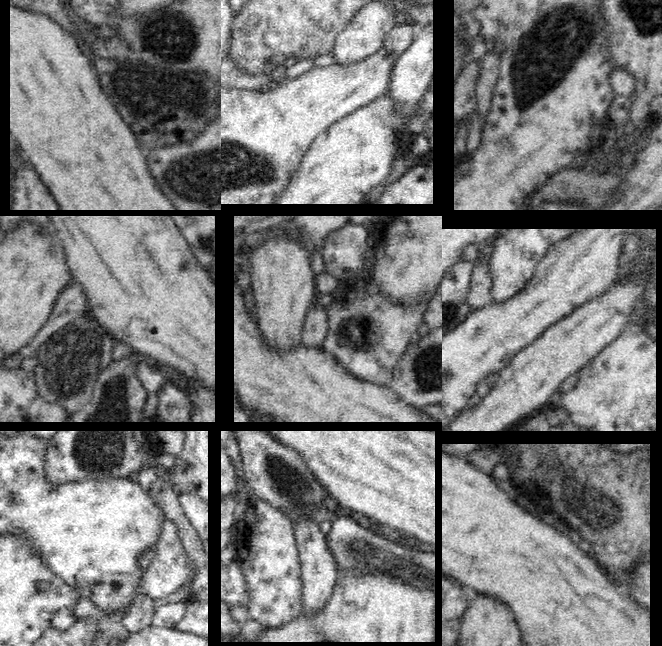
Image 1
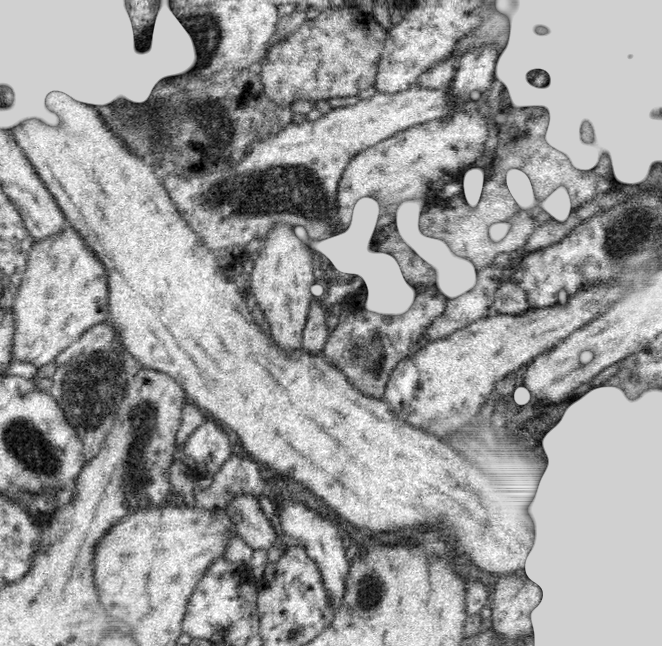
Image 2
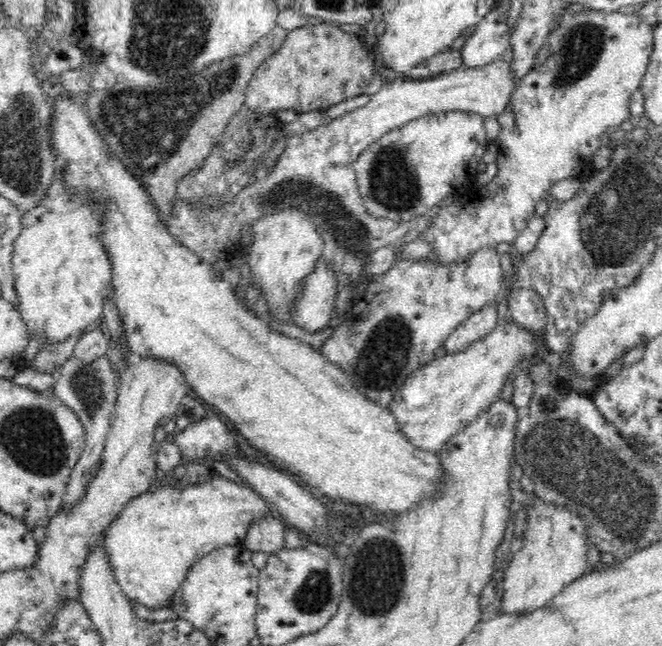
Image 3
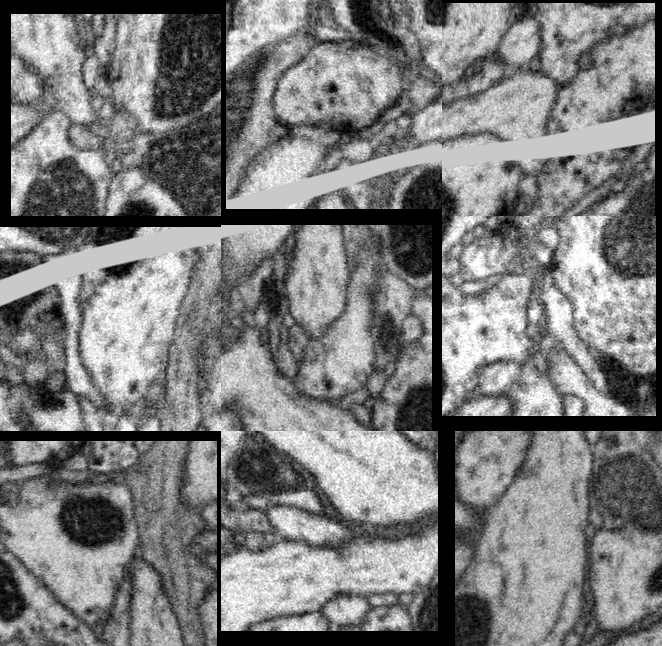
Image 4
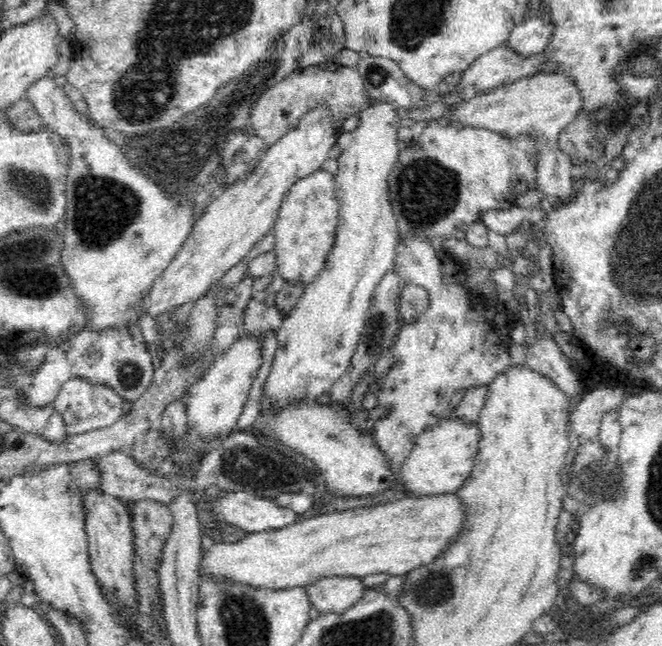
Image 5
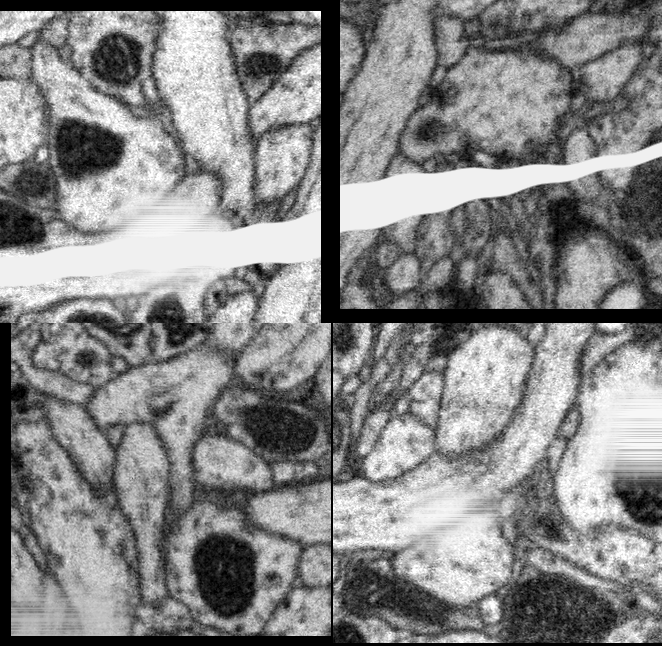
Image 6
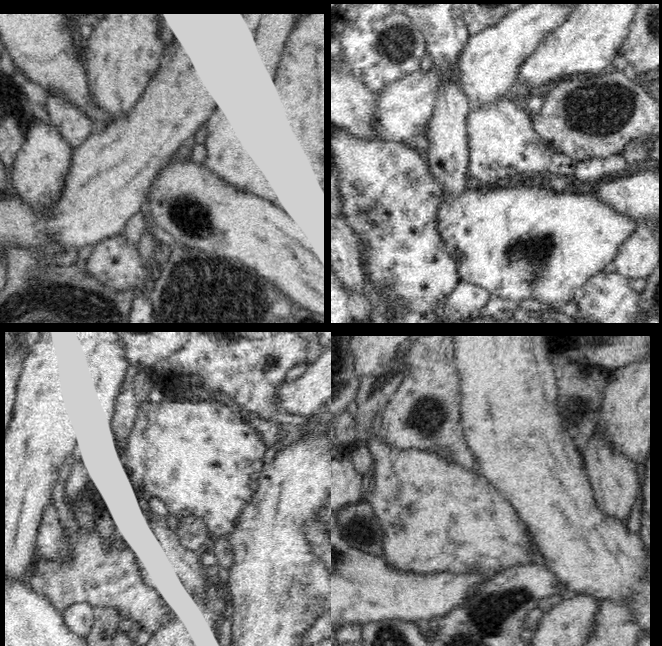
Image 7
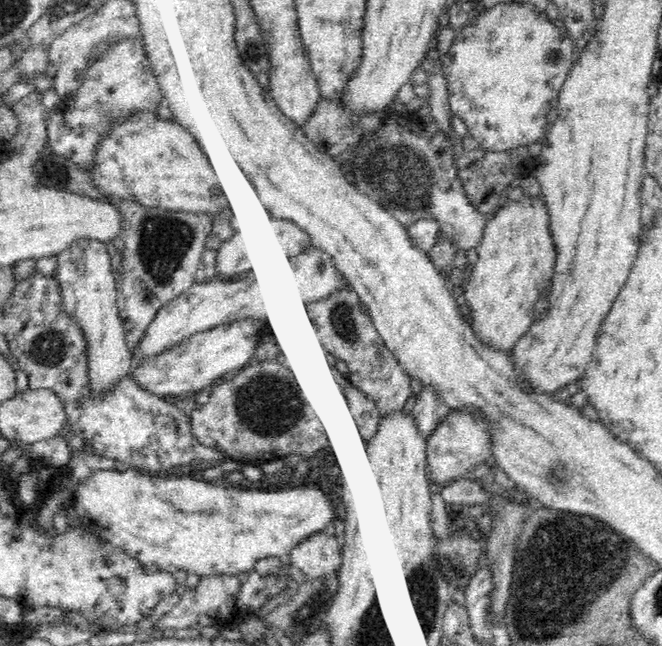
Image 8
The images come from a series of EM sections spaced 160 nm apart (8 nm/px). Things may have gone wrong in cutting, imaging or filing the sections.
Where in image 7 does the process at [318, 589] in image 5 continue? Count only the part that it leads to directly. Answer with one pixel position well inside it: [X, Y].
[638, 259]

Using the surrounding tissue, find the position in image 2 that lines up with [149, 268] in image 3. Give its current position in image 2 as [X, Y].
[162, 269]

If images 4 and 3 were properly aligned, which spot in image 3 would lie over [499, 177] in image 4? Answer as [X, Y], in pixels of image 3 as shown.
[480, 132]

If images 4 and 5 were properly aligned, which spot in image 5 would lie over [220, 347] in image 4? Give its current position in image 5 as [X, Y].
[197, 322]

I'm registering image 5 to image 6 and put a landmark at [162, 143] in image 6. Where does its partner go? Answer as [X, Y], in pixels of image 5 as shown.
[192, 186]

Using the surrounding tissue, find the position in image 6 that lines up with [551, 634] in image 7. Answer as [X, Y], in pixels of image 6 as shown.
[237, 313]

